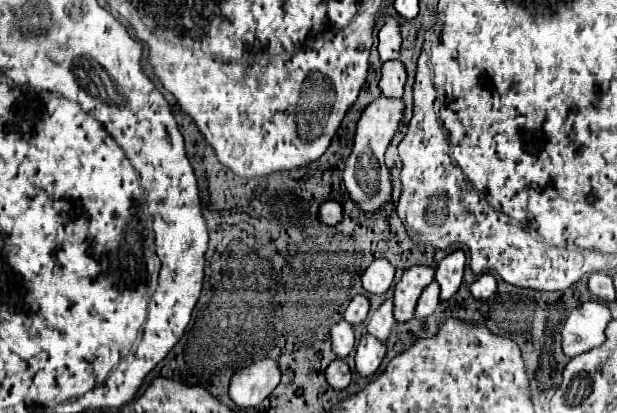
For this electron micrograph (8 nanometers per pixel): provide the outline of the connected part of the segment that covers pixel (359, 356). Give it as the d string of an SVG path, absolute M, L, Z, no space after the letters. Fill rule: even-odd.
M370 334L362 336L362 340L358 342L358 348L356 348L356 356L354 356L358 376L368 378L368 376L376 374L376 370L382 364L384 354L386 354L386 344L382 340L376 340Z

